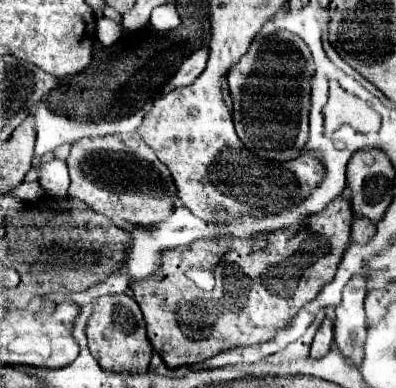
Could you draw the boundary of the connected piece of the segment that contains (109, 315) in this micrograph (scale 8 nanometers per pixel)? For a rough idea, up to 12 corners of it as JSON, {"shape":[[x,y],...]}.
{"shape":[[129,294],[93,302],[87,342],[105,370],[147,372],[153,346]]}

